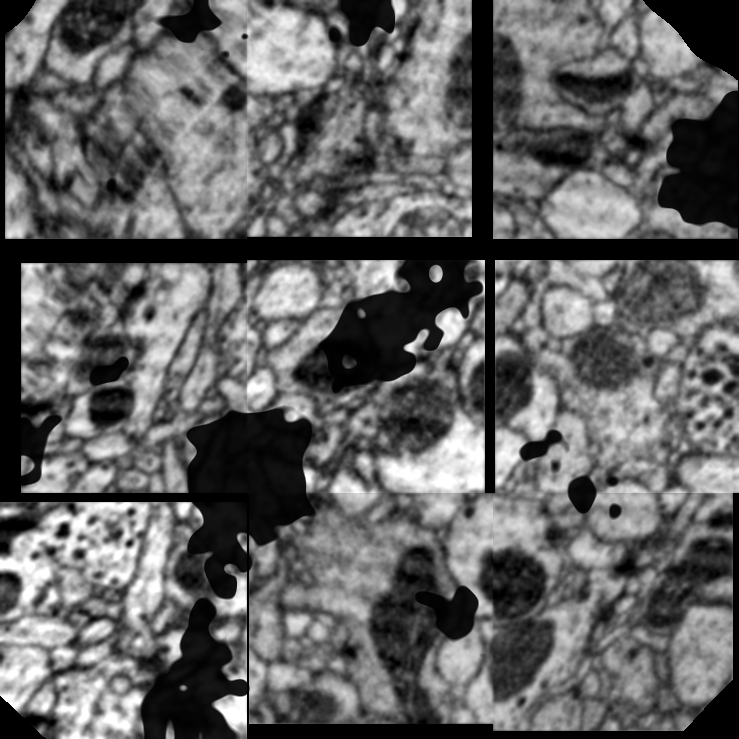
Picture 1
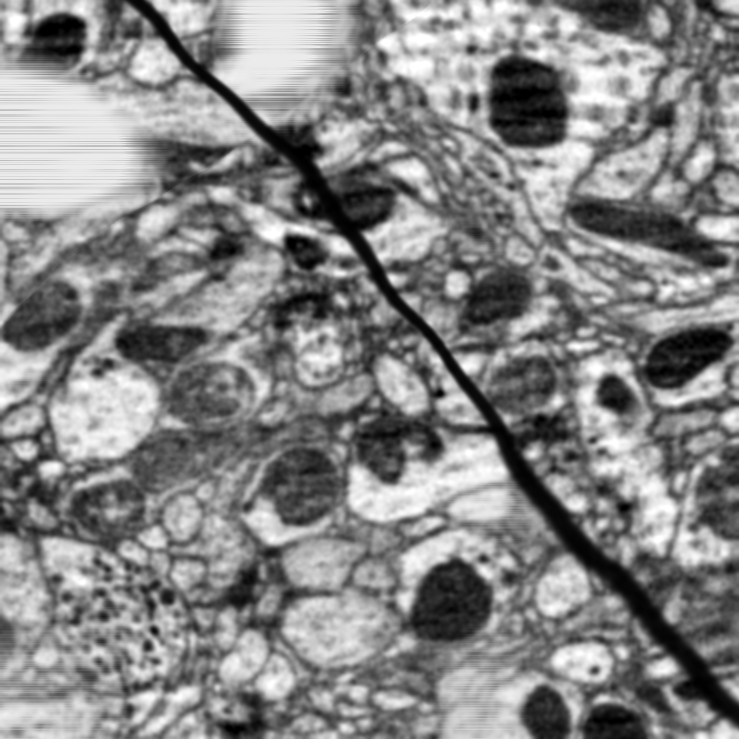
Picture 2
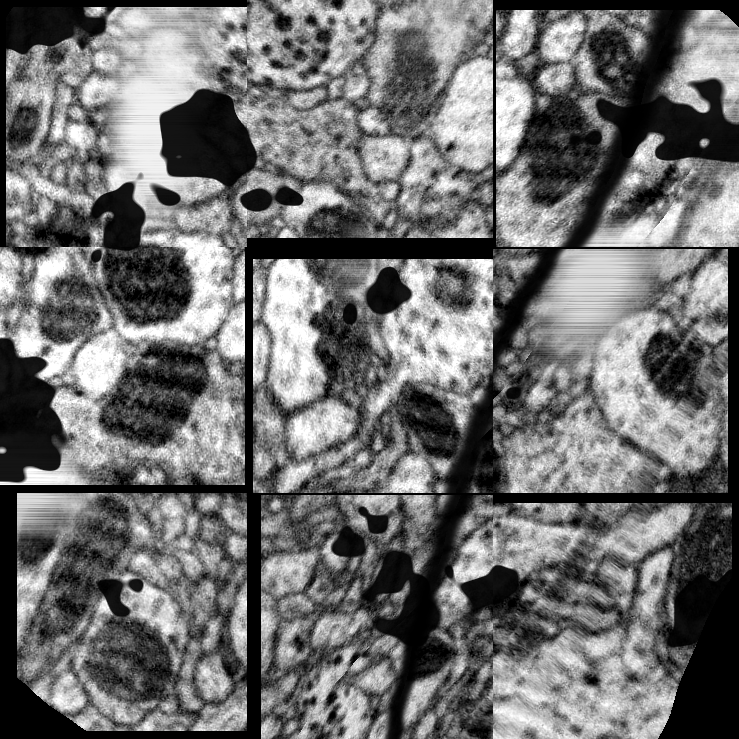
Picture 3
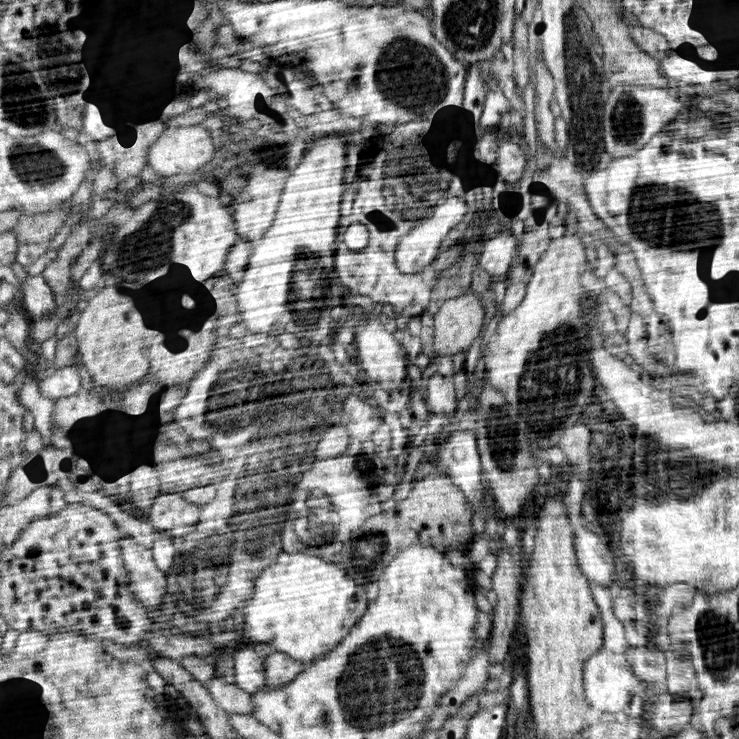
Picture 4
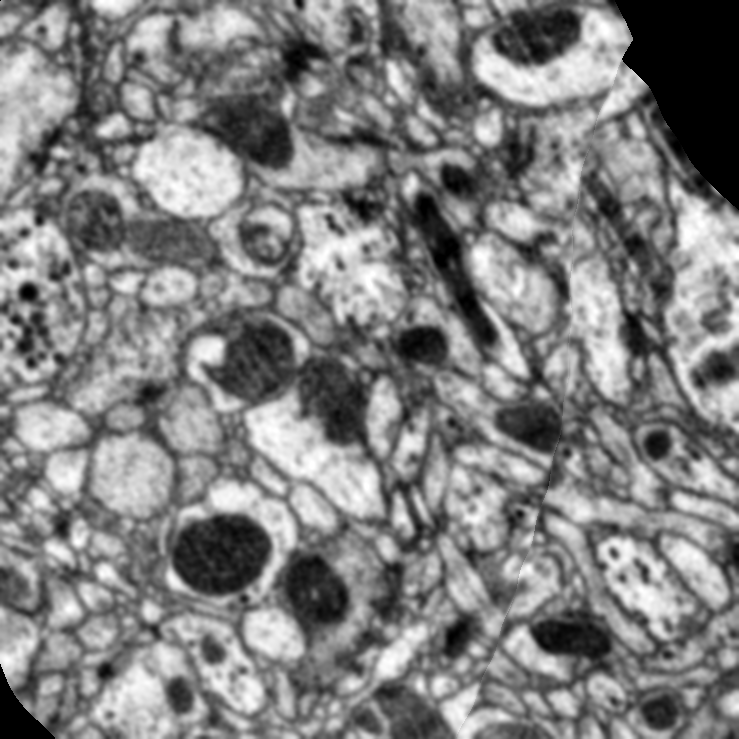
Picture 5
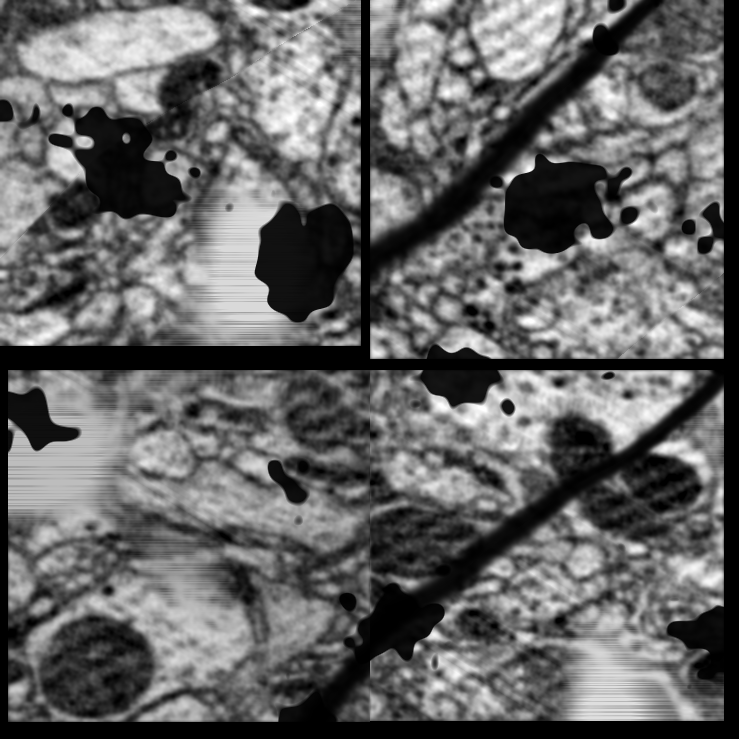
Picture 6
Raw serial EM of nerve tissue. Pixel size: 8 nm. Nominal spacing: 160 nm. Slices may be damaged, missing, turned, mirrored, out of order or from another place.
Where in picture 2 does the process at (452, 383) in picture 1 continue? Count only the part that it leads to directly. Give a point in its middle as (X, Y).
(395, 474)

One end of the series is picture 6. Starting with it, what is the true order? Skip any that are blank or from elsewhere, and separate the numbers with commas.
6, 4, 2, 5, 3, 1

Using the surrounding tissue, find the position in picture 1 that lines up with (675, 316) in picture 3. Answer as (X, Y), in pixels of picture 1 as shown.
(304, 14)

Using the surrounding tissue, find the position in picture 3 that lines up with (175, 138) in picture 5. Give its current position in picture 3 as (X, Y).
(524, 106)

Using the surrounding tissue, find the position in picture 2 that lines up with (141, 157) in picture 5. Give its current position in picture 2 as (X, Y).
(58, 450)

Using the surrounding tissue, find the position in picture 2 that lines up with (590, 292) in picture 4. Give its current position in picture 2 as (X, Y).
(441, 178)

